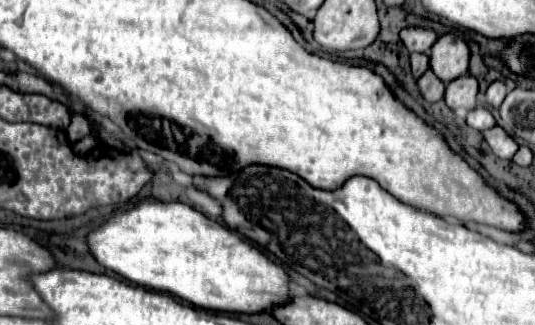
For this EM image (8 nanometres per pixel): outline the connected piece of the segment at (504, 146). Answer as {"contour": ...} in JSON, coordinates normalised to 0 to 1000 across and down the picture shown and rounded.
{"contour":[[[925,385],[914,403],[907,403],[903,422],[907,422],[910,446],[918,452],[921,477],[929,477],[933,489],[955,489],[970,458],[970,446],[933,385]]]}

